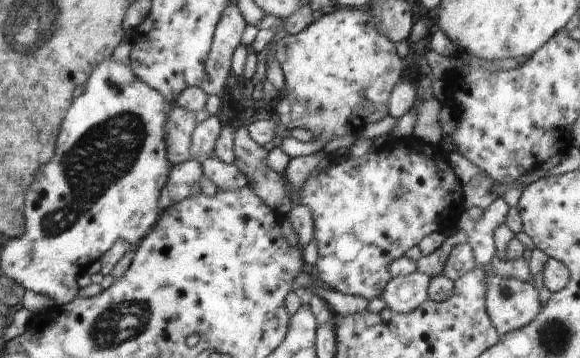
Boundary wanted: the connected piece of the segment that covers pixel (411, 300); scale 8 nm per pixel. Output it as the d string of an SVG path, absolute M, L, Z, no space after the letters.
M416 270L406 276L391 277L381 298L396 314L406 314L428 299L430 277Z

